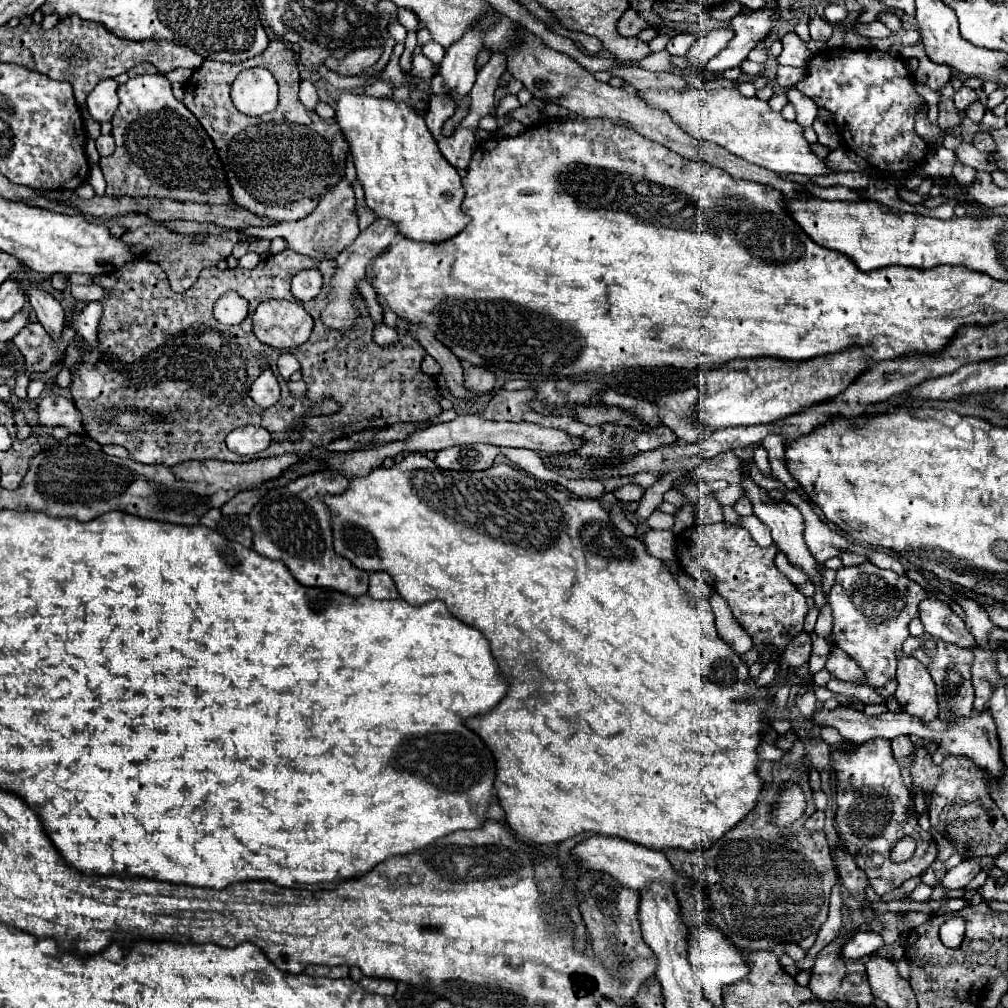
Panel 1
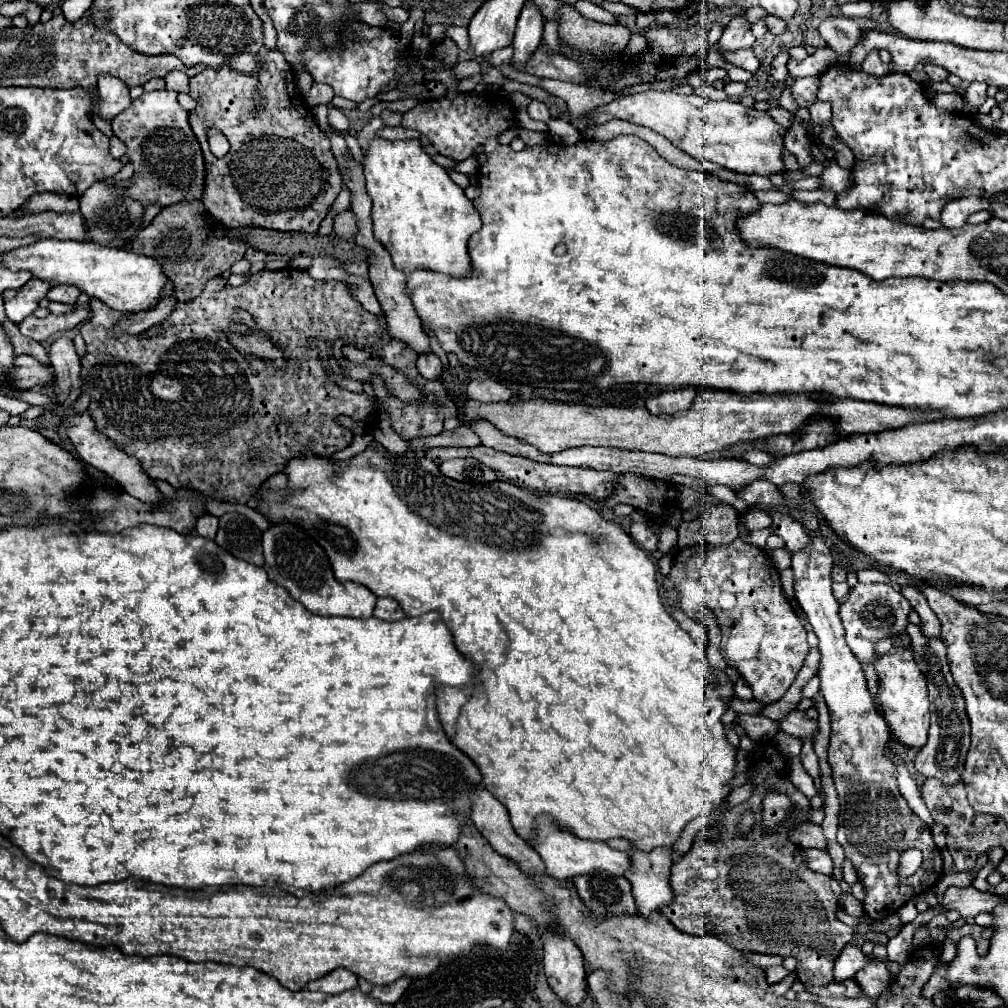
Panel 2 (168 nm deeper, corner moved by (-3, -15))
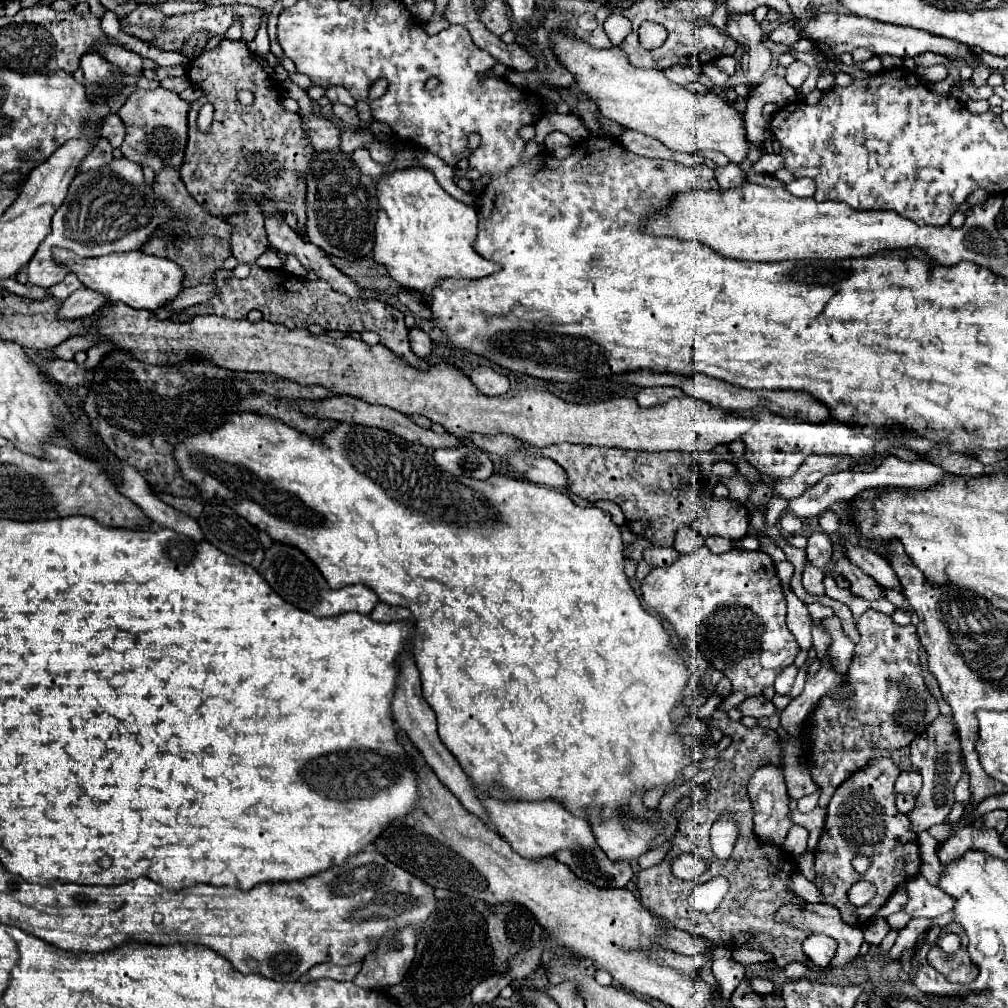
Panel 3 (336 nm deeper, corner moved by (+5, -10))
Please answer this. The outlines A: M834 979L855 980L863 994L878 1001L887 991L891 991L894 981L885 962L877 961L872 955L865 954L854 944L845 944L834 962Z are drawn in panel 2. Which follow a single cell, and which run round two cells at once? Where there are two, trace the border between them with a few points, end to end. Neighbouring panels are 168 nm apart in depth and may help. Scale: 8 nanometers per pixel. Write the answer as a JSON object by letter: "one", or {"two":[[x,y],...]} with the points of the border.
{"A":{"two":[[875,959],[869,960],[852,979]]}}

